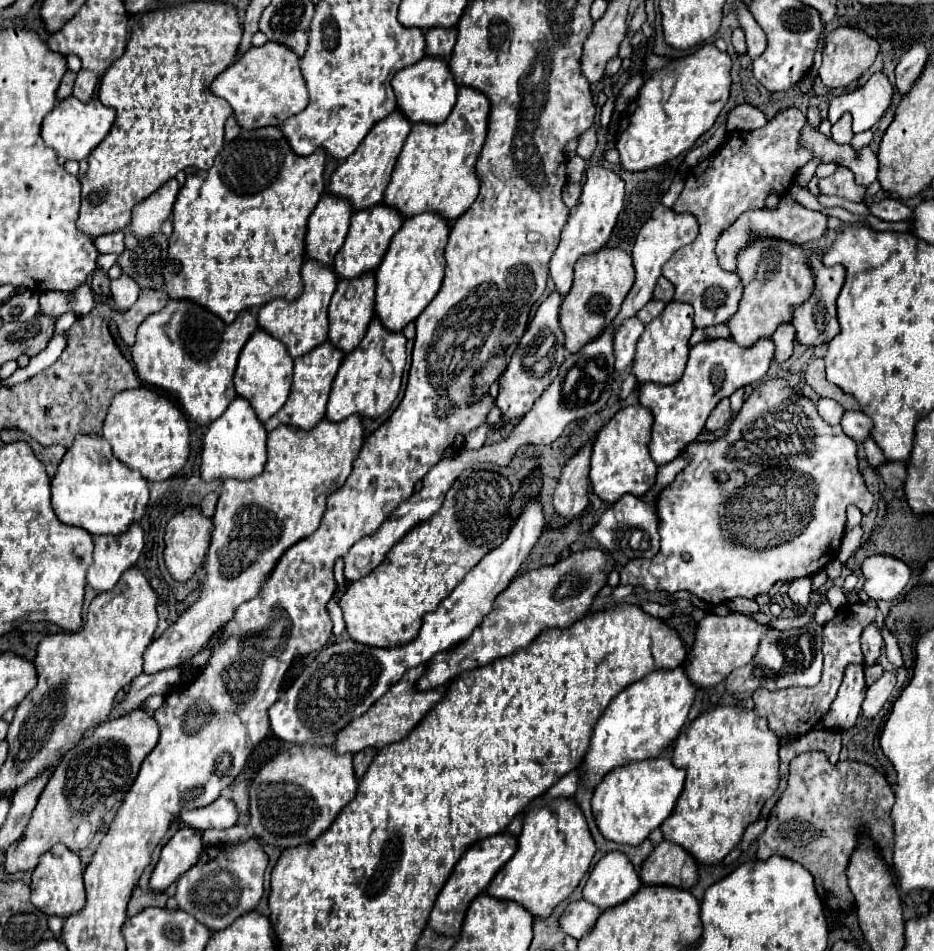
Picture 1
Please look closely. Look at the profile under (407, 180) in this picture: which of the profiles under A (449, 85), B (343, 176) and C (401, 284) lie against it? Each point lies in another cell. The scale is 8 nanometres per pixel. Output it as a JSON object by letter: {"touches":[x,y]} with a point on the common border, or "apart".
{"A":{"touches":[446,117]},"B":{"touches":[396,161]},"C":{"touches":[433,211]}}

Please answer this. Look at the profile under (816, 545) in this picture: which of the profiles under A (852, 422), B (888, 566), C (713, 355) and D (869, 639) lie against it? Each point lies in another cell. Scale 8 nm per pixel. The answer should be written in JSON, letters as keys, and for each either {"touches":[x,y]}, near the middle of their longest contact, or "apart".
{"A":{"touches":[847,434]},"B":"apart","C":{"touches":[687,444]},"D":"apart"}

